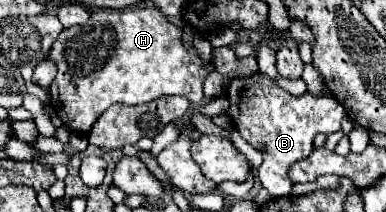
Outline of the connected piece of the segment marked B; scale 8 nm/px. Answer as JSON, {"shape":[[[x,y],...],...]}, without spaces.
{"shape":[[[262,72],[230,82],[227,97],[230,108],[226,110],[226,116],[240,132],[240,136],[264,156],[264,162],[258,168],[262,186],[268,192],[280,192],[278,196],[282,196],[282,192],[290,192],[292,180],[288,176],[288,170],[292,164],[304,160],[314,150],[314,136],[318,132],[328,136],[340,130],[340,122],[346,114],[336,98],[312,96],[310,92],[302,96],[292,96]]]}

